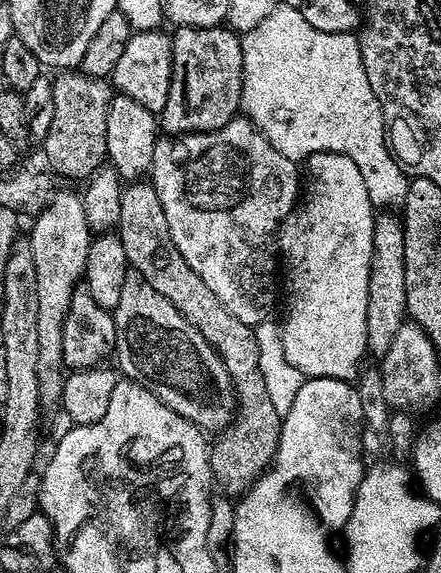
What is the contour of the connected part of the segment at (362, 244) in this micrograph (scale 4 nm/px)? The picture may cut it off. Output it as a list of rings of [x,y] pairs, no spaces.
[[[331,152],[312,154],[304,161],[304,180],[304,191],[278,232],[280,268],[284,273],[284,300],[286,296],[286,321],[281,321],[280,324],[282,341],[284,342],[284,354],[288,358],[288,362],[292,362],[292,366],[296,366],[296,370],[302,372],[303,377],[319,376],[320,378],[353,381],[358,376],[360,365],[363,363],[362,356],[365,357],[367,355],[368,270],[372,262],[372,230],[374,229],[376,209],[370,203],[368,186],[364,186],[364,177],[361,176],[360,169],[356,167],[356,162],[352,162],[352,158],[348,158],[344,154],[332,154]]]

